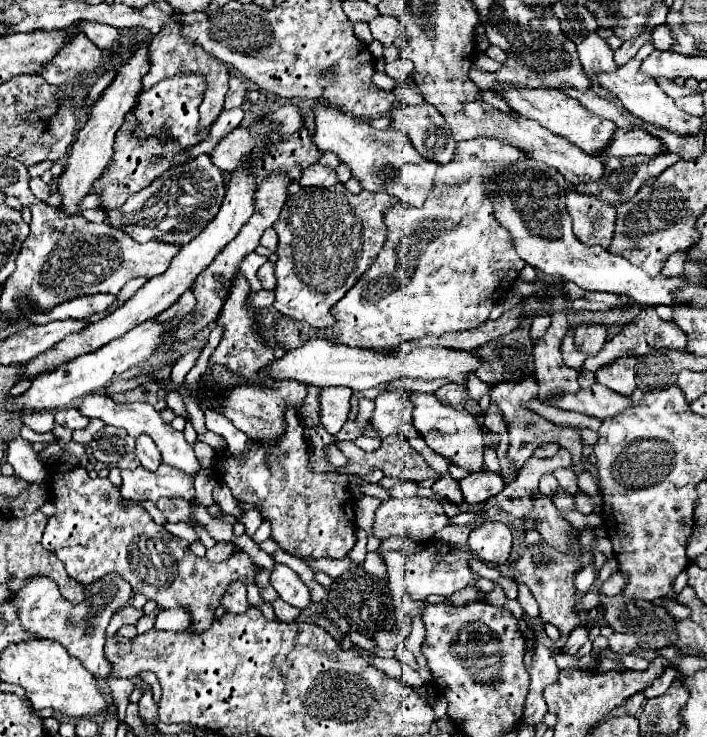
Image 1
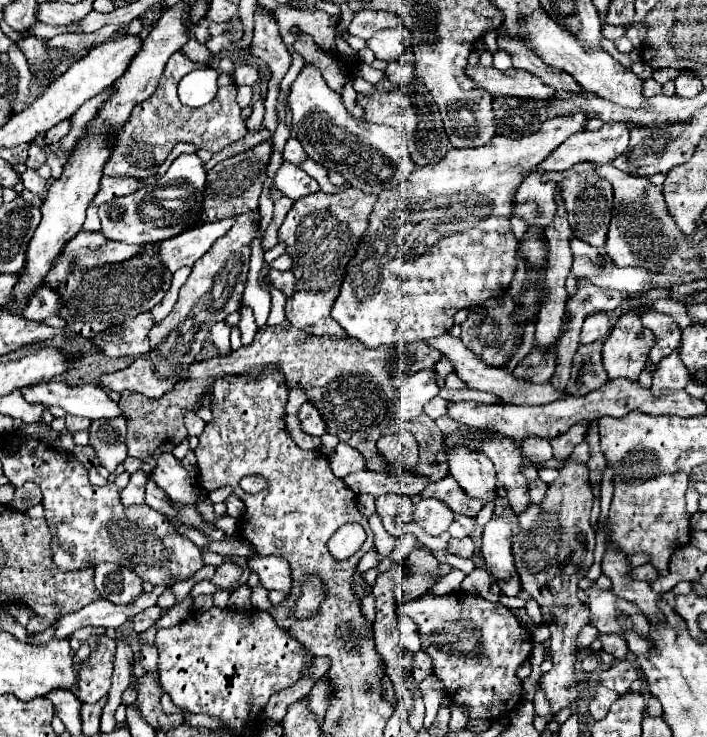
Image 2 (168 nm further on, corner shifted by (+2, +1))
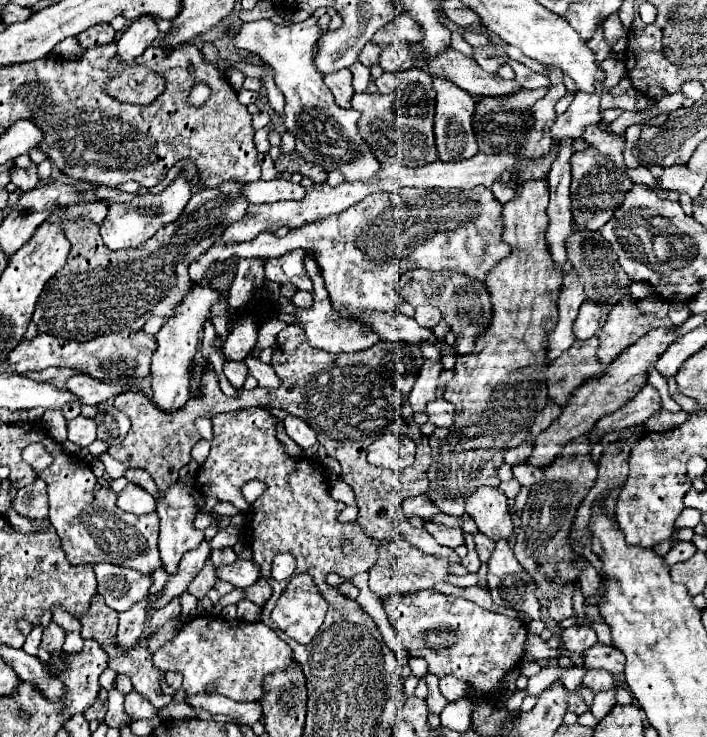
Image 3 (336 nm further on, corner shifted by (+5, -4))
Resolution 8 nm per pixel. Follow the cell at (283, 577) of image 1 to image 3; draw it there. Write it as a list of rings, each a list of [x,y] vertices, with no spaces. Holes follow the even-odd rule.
[[[237,560],[233,564],[223,564],[215,568],[215,574],[217,574],[217,580],[231,582],[237,588],[247,588],[255,584],[255,578],[261,576],[259,568],[255,568],[255,562],[251,560]]]

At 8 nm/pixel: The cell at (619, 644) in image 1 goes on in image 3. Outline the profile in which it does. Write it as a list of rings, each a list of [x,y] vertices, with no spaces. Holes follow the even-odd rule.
[[[597,642],[593,648],[583,652],[583,666],[587,670],[603,668],[607,672],[621,674],[623,672],[623,654],[615,652],[615,648],[611,648],[611,646]]]

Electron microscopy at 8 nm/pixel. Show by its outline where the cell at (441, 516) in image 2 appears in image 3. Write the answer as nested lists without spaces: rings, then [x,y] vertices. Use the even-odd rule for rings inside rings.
[[[425,522],[425,528],[441,546],[457,548],[457,546],[465,544],[465,534],[459,528],[447,528],[441,524],[427,524],[427,522]]]

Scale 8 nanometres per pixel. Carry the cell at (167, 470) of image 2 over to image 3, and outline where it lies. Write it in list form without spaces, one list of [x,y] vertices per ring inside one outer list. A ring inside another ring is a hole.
[[[175,482],[175,484],[157,500],[157,514],[159,514],[159,520],[161,520],[159,554],[161,554],[163,570],[165,570],[167,574],[175,574],[181,556],[183,556],[185,552],[197,548],[197,544],[201,544],[201,540],[203,540],[203,532],[193,526],[195,512],[197,512],[197,506],[195,506],[193,490],[191,490],[191,488],[187,490],[181,482]]]

